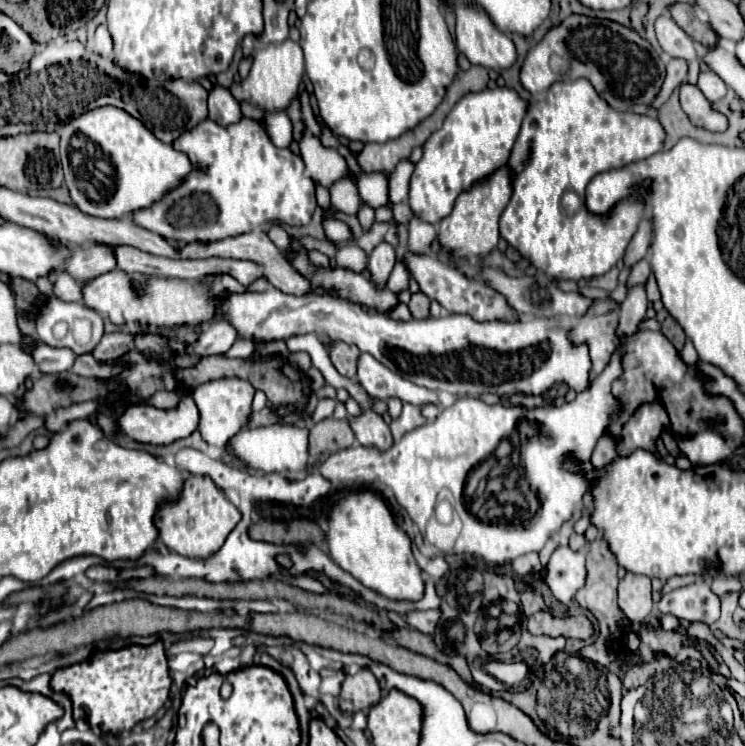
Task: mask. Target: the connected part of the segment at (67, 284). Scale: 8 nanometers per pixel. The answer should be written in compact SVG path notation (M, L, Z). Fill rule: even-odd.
M67 274L57 276L57 284L53 286L53 294L61 300L71 300L71 302L83 302L83 292L81 286L73 282Z

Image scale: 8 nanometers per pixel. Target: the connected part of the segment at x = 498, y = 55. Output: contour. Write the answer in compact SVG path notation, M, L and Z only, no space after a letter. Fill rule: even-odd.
M457 4L455 14L457 14L457 30L455 30L457 48L469 58L471 64L479 64L479 66L493 68L493 70L507 70L515 64L517 48L513 40L501 30L497 30L497 26L489 20L489 16L481 8L471 6L471 4Z

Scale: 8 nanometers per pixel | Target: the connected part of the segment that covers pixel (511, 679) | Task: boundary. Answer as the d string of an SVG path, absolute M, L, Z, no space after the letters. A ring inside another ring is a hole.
M485 662L485 670L495 676L499 682L513 686L519 684L527 678L529 668L525 662L515 662L515 664L507 664L507 662Z

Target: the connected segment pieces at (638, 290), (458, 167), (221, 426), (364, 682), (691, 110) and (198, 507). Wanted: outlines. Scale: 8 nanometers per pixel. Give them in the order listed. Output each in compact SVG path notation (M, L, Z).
M637 284L629 288L627 298L621 302L621 312L619 312L619 326L617 334L619 336L629 336L637 330L639 322L645 318L647 312L647 296L645 296L645 286Z
M485 88L465 94L447 114L443 126L423 144L423 158L415 164L409 180L409 206L423 222L437 224L451 214L461 192L487 180L495 170L505 166L509 150L519 134L529 102L513 88Z
M221 378L221 380L201 384L193 392L193 398L197 398L197 408L201 414L199 432L201 432L203 440L209 442L211 446L225 448L229 438L233 434L237 434L237 430L241 430L247 424L247 418L251 414L253 394L255 394L255 388L241 378Z
M359 670L357 674L347 674L341 692L339 692L339 708L341 712L357 712L357 710L369 710L375 706L381 698L379 682L369 670Z
M687 82L681 84L681 108L689 116L689 120L709 132L725 132L729 122L727 116L717 112L711 102L697 90L697 86L691 86Z
M189 476L177 502L167 502L157 510L159 540L177 554L187 558L211 558L225 542L229 532L239 524L241 512L225 498L209 476Z

